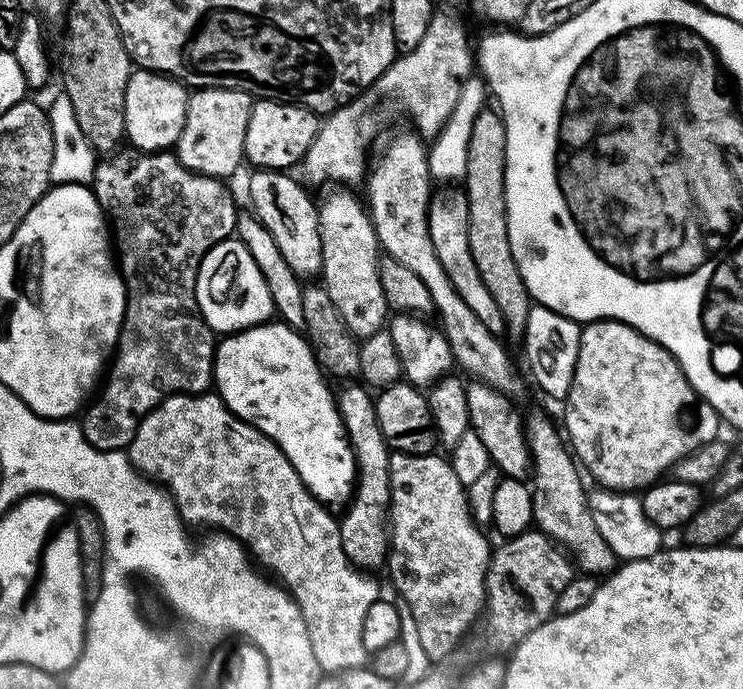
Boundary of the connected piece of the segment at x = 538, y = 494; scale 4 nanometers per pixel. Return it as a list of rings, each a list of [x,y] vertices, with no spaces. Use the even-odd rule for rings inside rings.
[[[527,417],[526,435],[530,457],[530,476],[532,472],[532,480],[530,479],[532,519],[535,527],[561,549],[567,550],[575,567],[581,573],[611,573],[617,567],[618,557],[614,554],[614,550],[610,550],[610,546],[606,546],[606,538],[598,534],[598,526],[594,526],[594,518],[590,518],[588,492],[583,482],[580,481],[581,469],[573,453],[566,447],[558,428],[557,432],[555,426],[546,417]]]

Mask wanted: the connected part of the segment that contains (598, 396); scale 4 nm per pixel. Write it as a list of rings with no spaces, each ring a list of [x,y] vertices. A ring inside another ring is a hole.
[[[593,320],[583,325],[576,373],[563,408],[563,431],[575,459],[586,472],[588,467],[589,474],[596,479],[599,487],[610,488],[614,492],[635,493],[647,489],[683,456],[717,439],[719,432],[716,431],[722,428],[720,417],[692,389],[678,361],[661,344],[655,344],[619,320]]]

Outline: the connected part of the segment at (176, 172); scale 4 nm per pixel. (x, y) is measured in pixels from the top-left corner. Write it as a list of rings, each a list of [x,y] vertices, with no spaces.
[[[117,150],[105,155],[97,163],[95,179],[90,184],[96,201],[110,221],[114,248],[118,253],[118,267],[128,292],[124,327],[120,330],[120,338],[114,349],[113,364],[107,369],[103,381],[104,389],[102,384],[100,397],[98,392],[87,405],[82,419],[86,442],[103,452],[127,449],[140,421],[167,396],[204,394],[209,391],[214,380],[218,340],[208,323],[200,317],[200,307],[196,305],[196,275],[206,253],[235,233],[238,215],[236,204],[224,185],[227,183],[215,176],[191,172],[176,157],[175,151],[124,151]]]

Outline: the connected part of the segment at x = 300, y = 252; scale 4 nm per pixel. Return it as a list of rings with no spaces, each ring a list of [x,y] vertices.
[[[256,170],[253,173],[252,181],[248,184],[248,192],[252,195],[251,211],[256,219],[266,230],[270,230],[270,234],[274,234],[274,242],[278,242],[278,250],[282,250],[286,266],[290,266],[290,270],[294,270],[296,276],[319,277],[324,264],[322,238],[319,237],[317,201],[312,201],[308,197],[309,189],[299,179],[291,180],[287,171]]]

